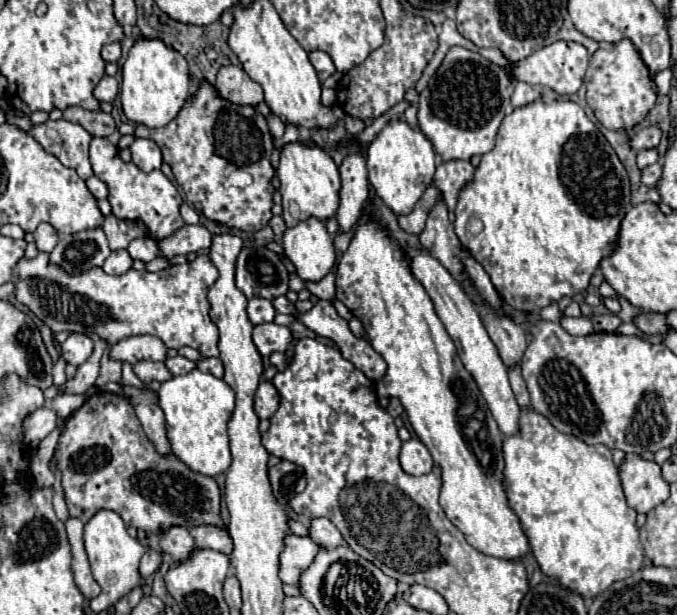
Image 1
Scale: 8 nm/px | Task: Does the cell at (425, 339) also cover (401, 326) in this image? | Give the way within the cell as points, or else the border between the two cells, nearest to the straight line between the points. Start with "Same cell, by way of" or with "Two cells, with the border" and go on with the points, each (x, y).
Same cell, by way of (415, 326)

